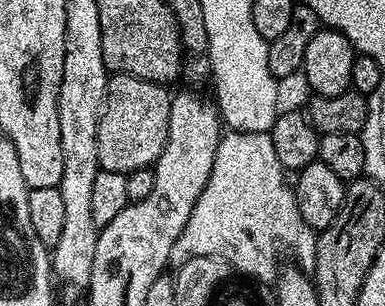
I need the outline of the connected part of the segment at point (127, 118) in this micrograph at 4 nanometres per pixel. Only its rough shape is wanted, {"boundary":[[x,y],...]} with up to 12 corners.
{"boundary":[[113,74],[99,164],[128,176],[169,143],[173,98],[159,82]]}

